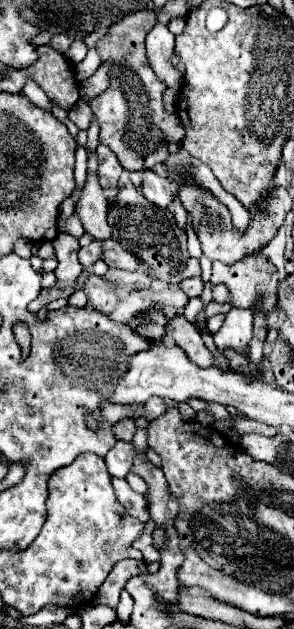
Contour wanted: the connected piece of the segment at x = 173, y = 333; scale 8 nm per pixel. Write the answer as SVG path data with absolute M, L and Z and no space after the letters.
M174 314L172 318L166 318L166 336L174 340L176 346L180 346L188 358L192 362L196 362L202 368L208 366L220 366L220 368L230 368L228 364L216 364L214 358L210 356L208 348L204 346L204 340L200 336L200 332L196 330L196 326L192 322L188 322L182 314Z

